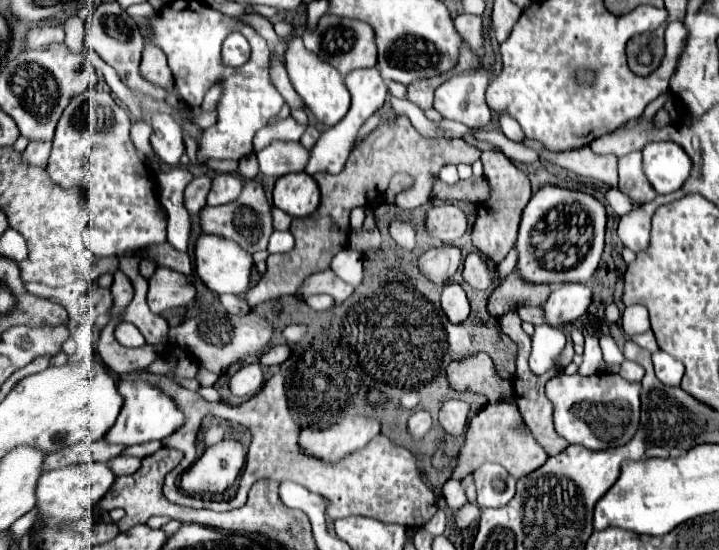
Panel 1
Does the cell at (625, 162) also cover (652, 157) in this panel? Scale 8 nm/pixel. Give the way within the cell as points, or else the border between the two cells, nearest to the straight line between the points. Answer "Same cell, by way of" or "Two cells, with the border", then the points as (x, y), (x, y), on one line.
Two cells, with the border (642, 151), (642, 168), (645, 177), (647, 177), (647, 179), (649, 180), (651, 187), (653, 187), (653, 189), (658, 193), (658, 197)

